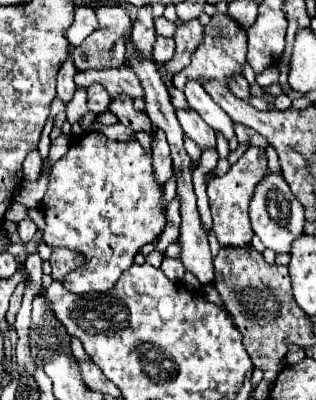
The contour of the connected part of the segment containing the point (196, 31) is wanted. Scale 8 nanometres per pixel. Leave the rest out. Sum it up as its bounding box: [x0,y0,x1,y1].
[158,20,204,80]

